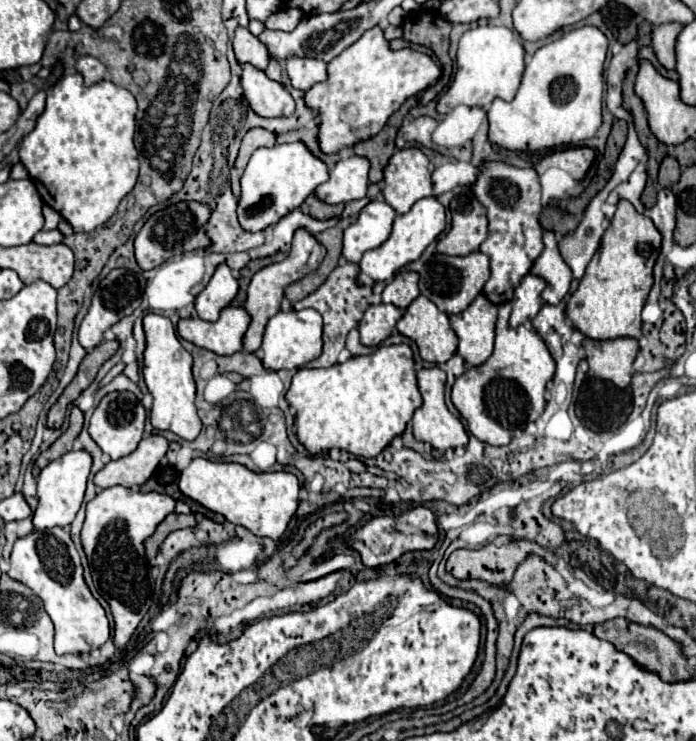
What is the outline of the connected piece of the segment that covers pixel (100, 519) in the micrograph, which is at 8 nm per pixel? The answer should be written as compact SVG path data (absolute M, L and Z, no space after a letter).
M120 485L102 489L86 505L86 519L82 525L82 547L92 567L92 579L98 583L114 617L112 641L122 647L132 637L140 619L152 603L154 579L148 573L150 565L144 557L144 541L154 533L158 523L174 511L174 499L162 493L140 493Z

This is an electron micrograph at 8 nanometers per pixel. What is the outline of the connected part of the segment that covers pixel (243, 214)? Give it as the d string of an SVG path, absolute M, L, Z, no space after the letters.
M302 141L260 147L252 153L242 175L242 197L238 203L238 219L246 231L262 231L282 219L322 183L328 181L328 167Z

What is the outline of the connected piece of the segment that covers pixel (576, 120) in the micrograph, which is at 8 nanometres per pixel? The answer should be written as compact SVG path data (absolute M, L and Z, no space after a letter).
M584 25L580 29L572 29L564 33L560 39L542 45L526 65L522 83L518 87L518 93L512 101L494 99L488 109L488 137L492 143L502 145L512 151L543 151L576 145L584 139L590 139L596 135L598 127L602 125L602 109L604 94L604 59L606 59L608 39L606 35L594 27Z

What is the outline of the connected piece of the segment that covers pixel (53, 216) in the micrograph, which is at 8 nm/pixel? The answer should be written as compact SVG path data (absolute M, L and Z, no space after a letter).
M42 205L42 213L44 213L44 219L46 219L44 229L46 229L46 231L56 229L56 225L58 225L58 221L60 221L60 213L54 211L54 209L50 209L48 205Z

